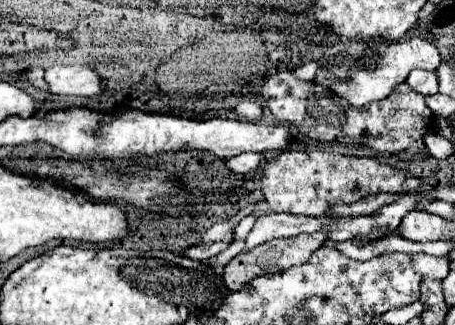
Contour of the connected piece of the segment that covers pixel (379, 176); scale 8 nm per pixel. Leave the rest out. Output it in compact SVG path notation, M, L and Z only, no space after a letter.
M284 151L264 163L262 193L274 213L292 213L292 215L310 215L322 217L334 203L354 203L366 195L388 191L388 193L406 193L416 191L422 185L420 179L408 175L406 171L384 165L368 157L348 157L340 153L322 153L322 151Z

